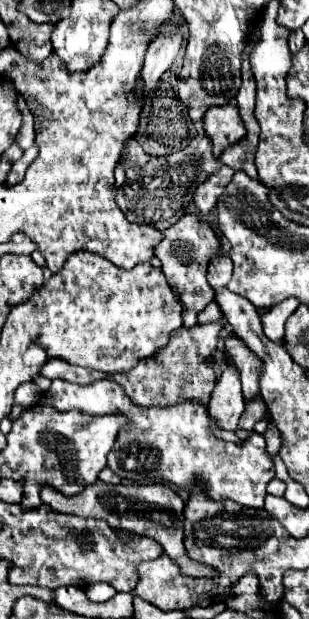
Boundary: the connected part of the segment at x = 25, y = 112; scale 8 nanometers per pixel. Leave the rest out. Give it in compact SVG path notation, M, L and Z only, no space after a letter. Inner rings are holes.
M18 98L18 102L20 102L20 112L22 112L22 116L24 116L24 124L22 124L22 128L20 128L20 132L18 132L18 146L20 148L30 148L32 144L34 144L34 126L32 126L32 112L26 108L26 104L24 104L24 100L22 98Z

